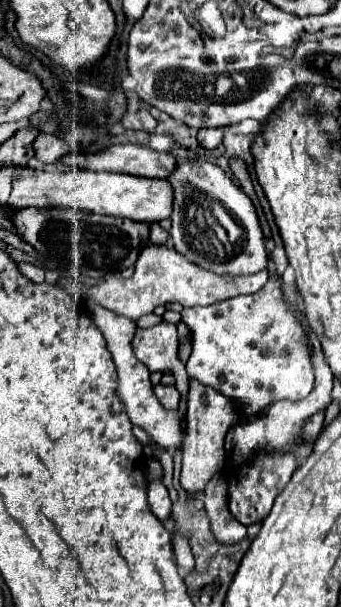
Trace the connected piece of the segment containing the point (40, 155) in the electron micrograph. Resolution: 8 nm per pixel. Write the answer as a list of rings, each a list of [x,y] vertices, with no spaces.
[[[41,133],[35,139],[33,147],[35,147],[35,157],[45,165],[55,163],[57,159],[61,159],[63,155],[69,153],[69,145],[67,143],[65,143],[65,151],[63,151],[63,139],[59,139],[55,135],[47,135],[47,133]]]

